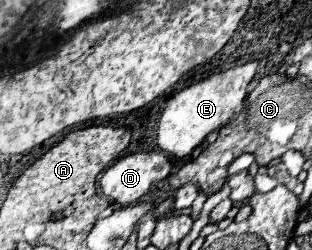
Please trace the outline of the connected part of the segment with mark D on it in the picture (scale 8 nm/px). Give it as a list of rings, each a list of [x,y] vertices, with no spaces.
[[[135,152],[115,160],[113,166],[107,168],[105,174],[101,176],[99,186],[107,198],[115,200],[121,206],[131,206],[139,202],[155,182],[165,180],[169,174],[171,174],[171,162],[163,152]]]

